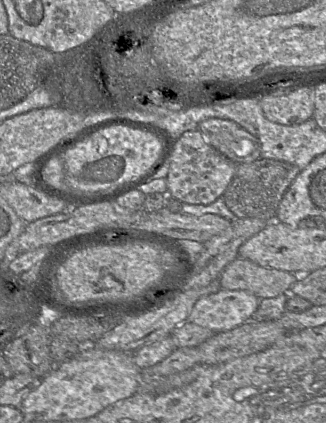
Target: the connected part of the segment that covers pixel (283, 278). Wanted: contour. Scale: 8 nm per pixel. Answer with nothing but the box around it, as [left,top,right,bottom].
[219,256,299,299]

